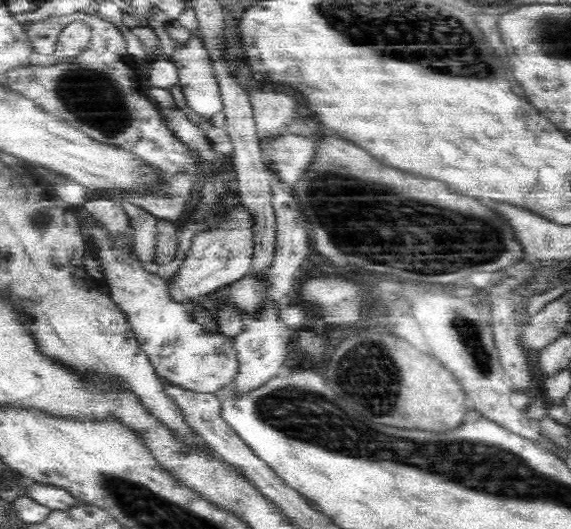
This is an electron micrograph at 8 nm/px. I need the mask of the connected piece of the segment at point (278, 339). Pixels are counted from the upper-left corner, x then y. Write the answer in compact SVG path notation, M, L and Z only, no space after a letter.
M274 305L273 307L268 307L267 311L262 311L262 316L258 317L257 319L250 320L251 323L239 334L233 337L233 349L236 351L236 357L238 357L238 370L237 375L235 376L235 379L232 382L232 385L239 390L239 392L248 392L248 390L252 390L252 388L258 388L260 384L264 384L266 380L270 378L270 376L274 376L274 374L278 374L280 372L280 368L284 366L284 360L286 360L286 355L288 354L288 343L291 341L291 332L287 330L286 327L282 327L282 323L276 319L276 308L277 305Z

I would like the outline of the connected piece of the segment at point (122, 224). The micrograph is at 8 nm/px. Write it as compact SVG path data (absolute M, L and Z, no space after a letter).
M112 198L89 199L84 204L85 210L114 234L130 234L128 217L119 201Z

